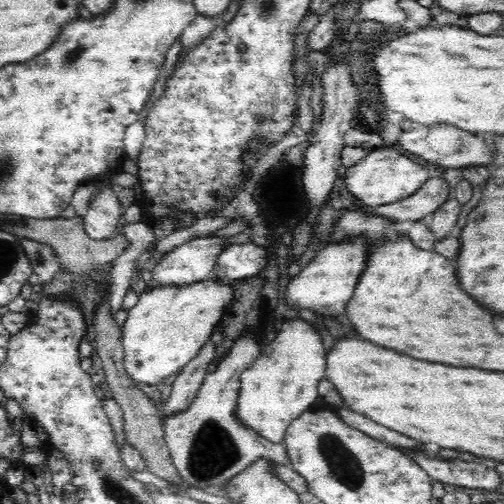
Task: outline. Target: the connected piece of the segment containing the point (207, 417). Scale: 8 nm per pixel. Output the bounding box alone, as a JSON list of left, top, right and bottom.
[163,334,291,489]

